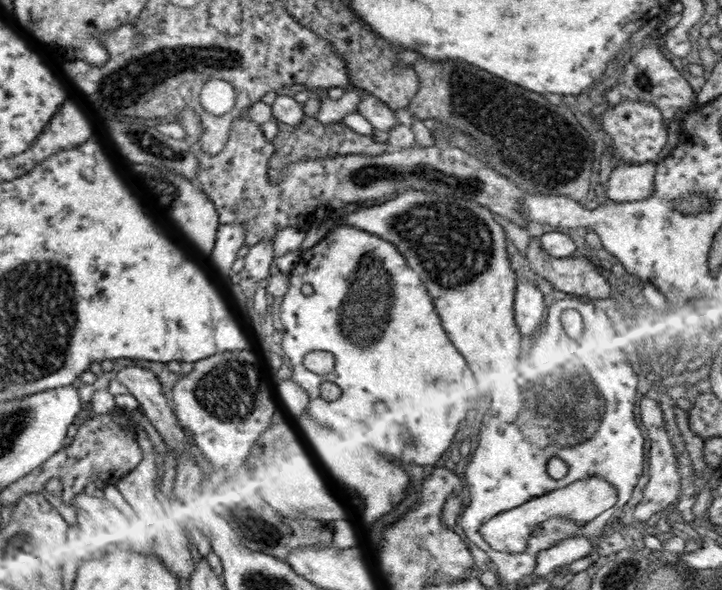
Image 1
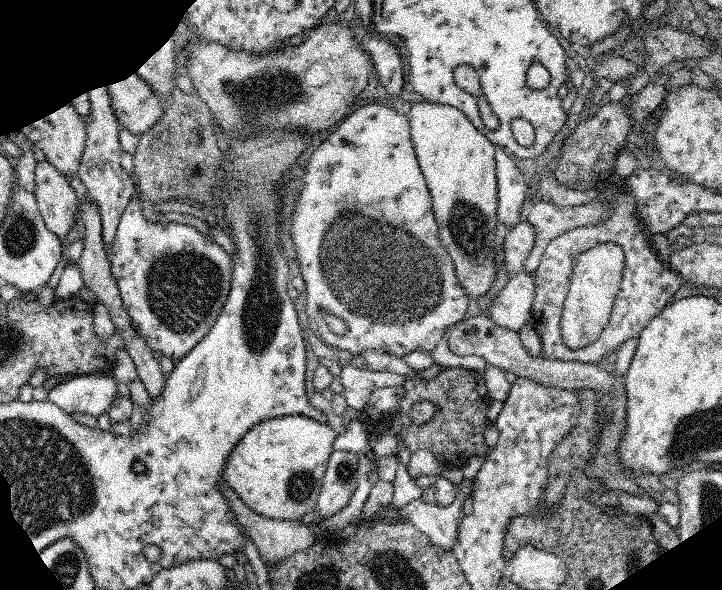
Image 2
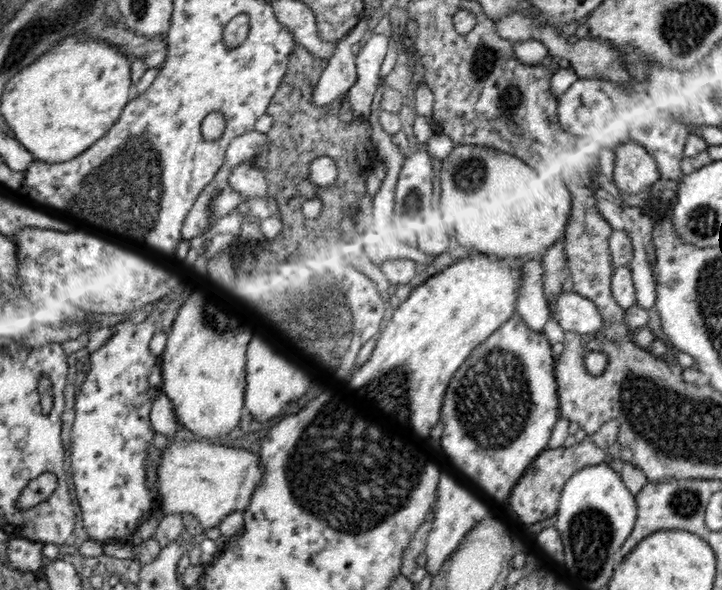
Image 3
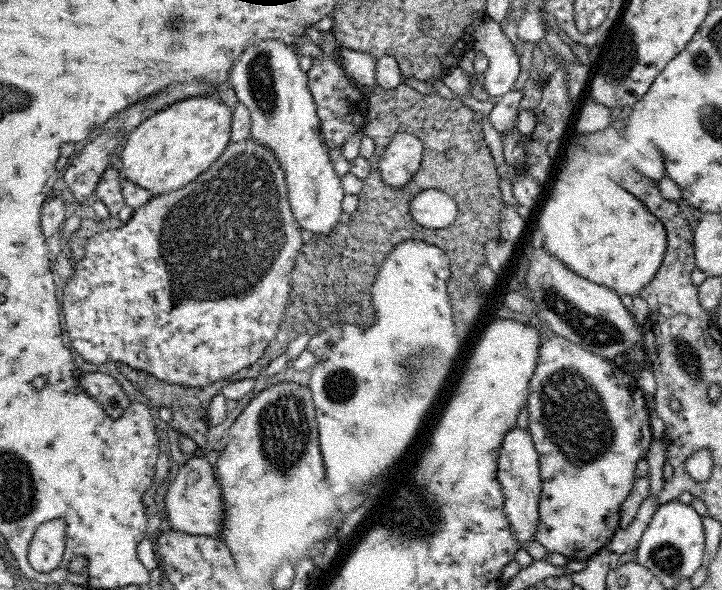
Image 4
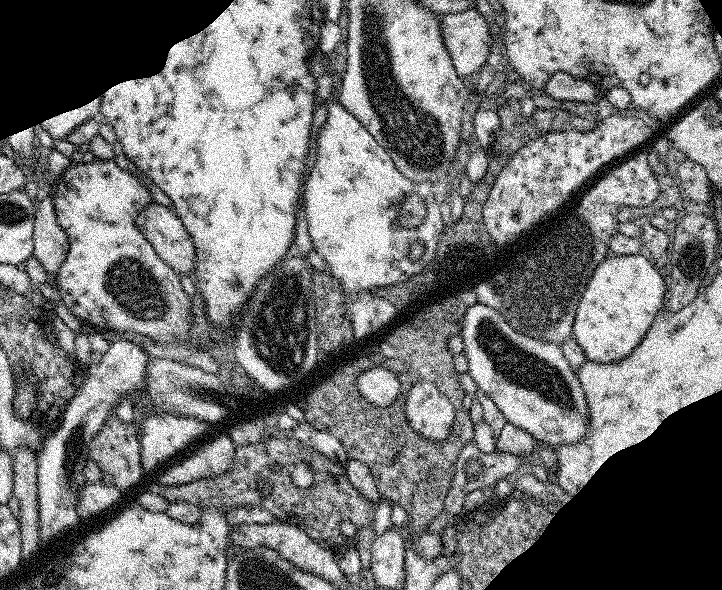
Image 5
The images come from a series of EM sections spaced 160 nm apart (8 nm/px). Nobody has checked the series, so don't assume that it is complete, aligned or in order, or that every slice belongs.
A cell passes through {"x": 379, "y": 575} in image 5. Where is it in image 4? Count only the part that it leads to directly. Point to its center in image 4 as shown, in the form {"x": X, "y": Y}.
{"x": 505, "y": 66}

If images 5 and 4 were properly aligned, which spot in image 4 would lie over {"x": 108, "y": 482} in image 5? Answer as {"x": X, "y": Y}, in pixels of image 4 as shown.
{"x": 698, "y": 279}

